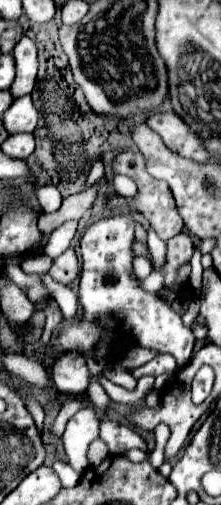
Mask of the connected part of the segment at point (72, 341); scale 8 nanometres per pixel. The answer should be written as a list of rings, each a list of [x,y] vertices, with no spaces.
[[[113,214],[105,220],[99,220],[87,228],[81,238],[81,256],[83,256],[83,270],[81,270],[81,284],[79,284],[79,304],[83,306],[83,314],[73,322],[65,322],[57,334],[53,336],[53,344],[49,350],[41,350],[37,356],[41,364],[53,368],[57,356],[65,352],[87,352],[99,342],[99,322],[113,320],[115,328],[121,332],[119,340],[109,344],[111,348],[111,362],[119,360],[127,344],[153,348],[161,354],[173,354],[177,364],[185,364],[191,358],[195,336],[193,332],[183,326],[181,316],[167,306],[167,302],[157,292],[147,292],[141,286],[141,278],[133,270],[133,252],[135,244],[135,222],[129,214]]]

